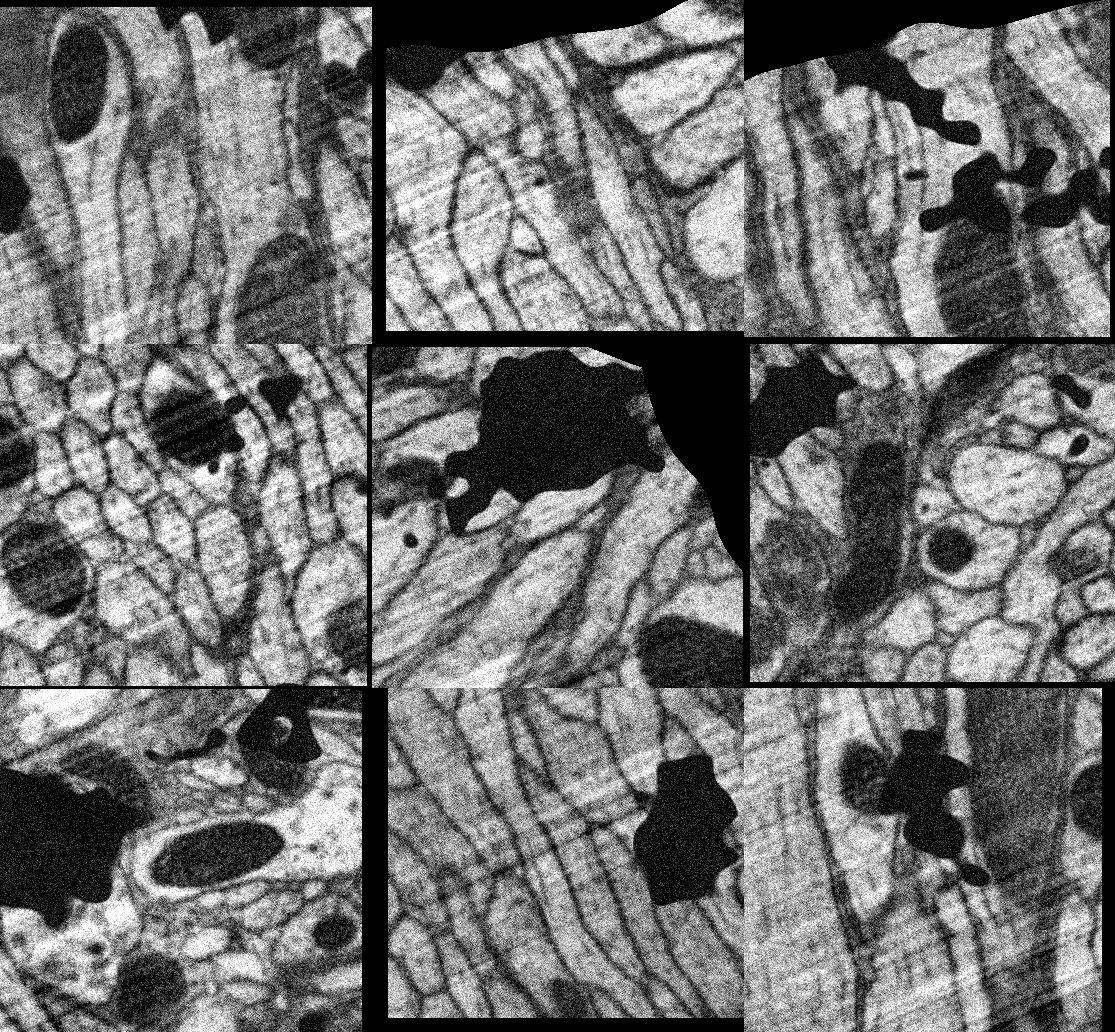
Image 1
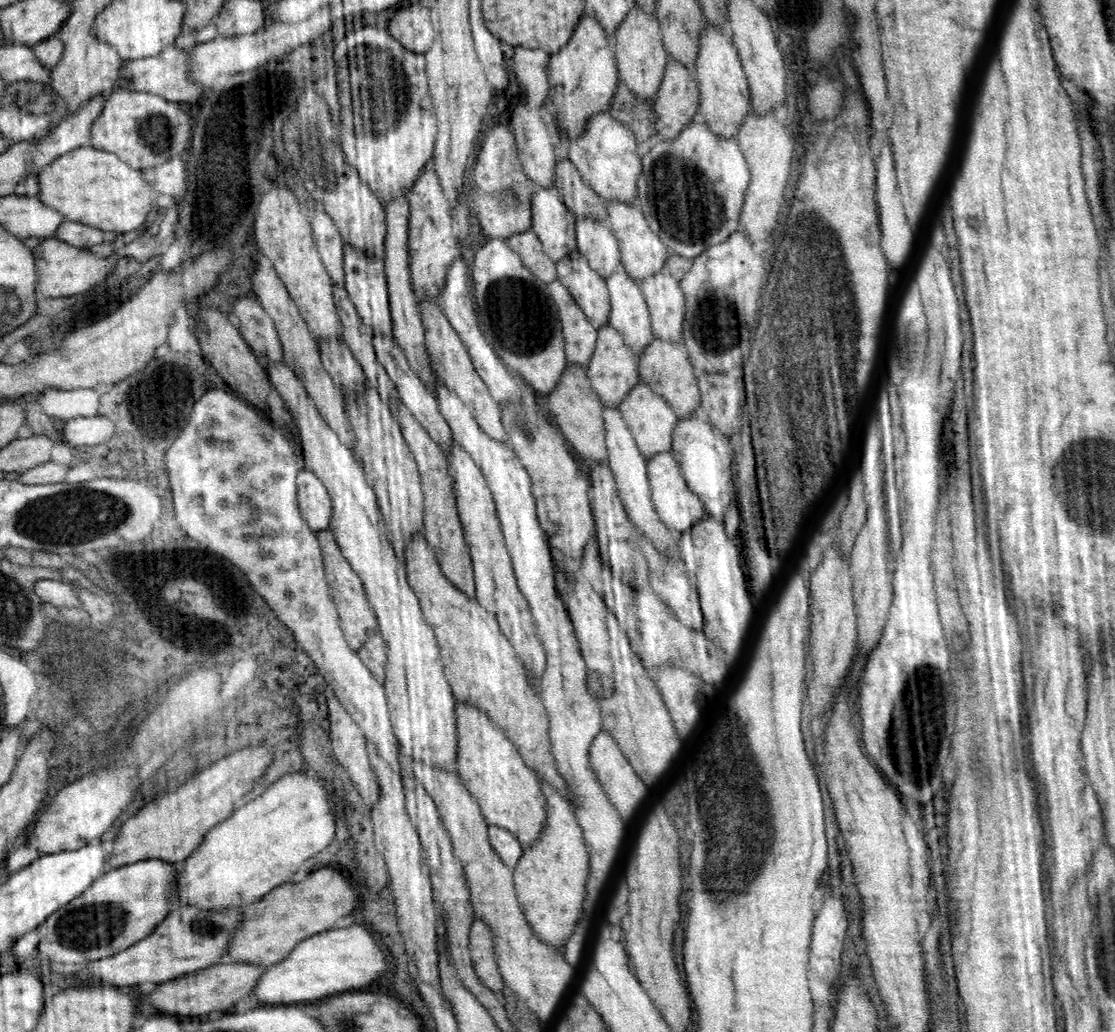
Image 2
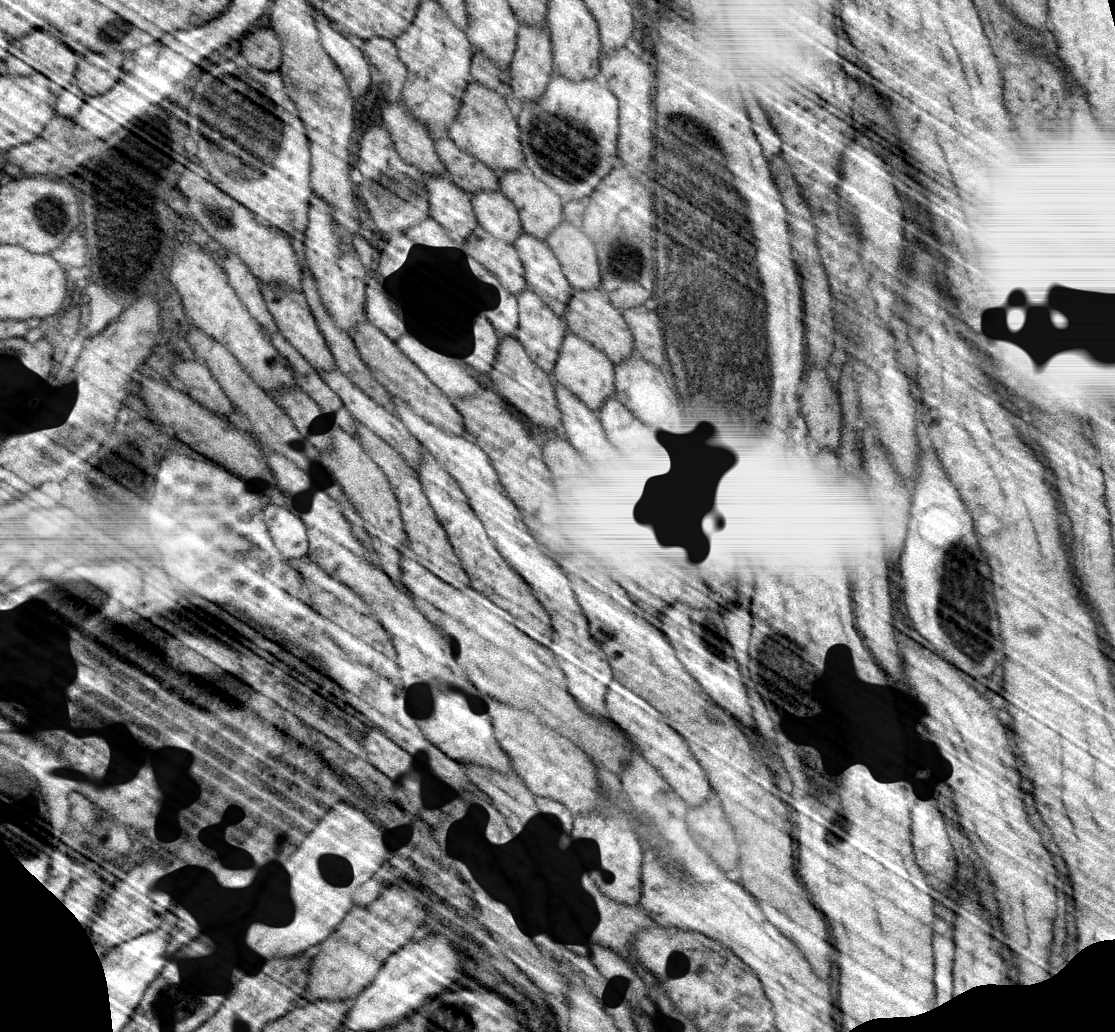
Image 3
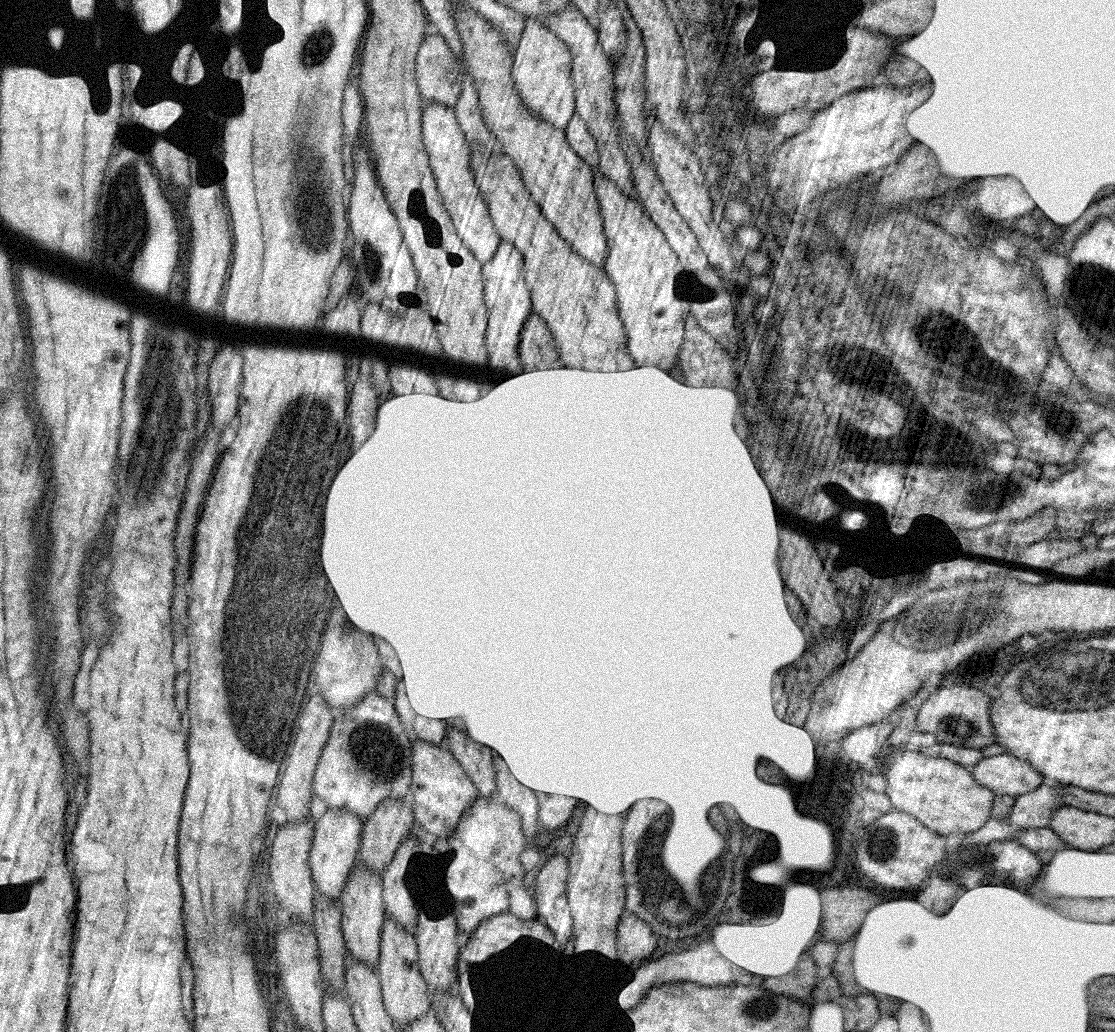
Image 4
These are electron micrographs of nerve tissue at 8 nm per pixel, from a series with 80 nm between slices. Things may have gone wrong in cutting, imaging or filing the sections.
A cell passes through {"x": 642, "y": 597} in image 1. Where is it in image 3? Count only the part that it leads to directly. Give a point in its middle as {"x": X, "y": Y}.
{"x": 60, "y": 877}

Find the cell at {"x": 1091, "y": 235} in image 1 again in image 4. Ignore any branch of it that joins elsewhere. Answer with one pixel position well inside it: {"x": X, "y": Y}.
{"x": 439, "y": 76}

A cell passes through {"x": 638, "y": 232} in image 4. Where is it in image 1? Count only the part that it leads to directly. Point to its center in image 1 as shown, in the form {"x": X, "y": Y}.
{"x": 629, "y": 712}

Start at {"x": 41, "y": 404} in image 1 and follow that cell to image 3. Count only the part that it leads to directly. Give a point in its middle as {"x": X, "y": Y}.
{"x": 589, "y": 314}

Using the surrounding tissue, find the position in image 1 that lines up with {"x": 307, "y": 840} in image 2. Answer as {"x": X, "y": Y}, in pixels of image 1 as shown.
{"x": 714, "y": 208}

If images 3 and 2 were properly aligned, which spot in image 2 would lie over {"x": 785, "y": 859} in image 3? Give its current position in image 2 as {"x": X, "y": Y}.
{"x": 673, "y": 933}

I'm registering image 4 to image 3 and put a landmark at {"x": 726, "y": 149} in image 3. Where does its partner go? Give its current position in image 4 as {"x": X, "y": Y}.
{"x": 221, "y": 702}

